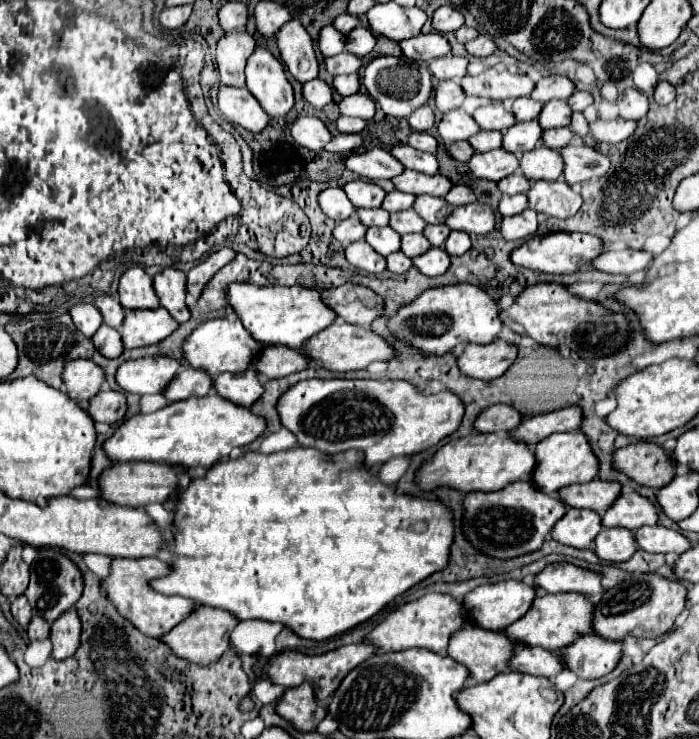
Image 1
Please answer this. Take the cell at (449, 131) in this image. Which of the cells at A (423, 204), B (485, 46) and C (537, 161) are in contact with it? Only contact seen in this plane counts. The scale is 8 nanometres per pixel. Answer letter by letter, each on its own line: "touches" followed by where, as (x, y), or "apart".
A: apart
B: apart
C: apart

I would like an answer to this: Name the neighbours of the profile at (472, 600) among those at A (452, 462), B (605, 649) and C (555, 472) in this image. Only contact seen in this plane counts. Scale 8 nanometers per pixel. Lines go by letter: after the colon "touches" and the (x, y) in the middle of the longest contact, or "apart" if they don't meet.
A: apart
B: apart
C: apart

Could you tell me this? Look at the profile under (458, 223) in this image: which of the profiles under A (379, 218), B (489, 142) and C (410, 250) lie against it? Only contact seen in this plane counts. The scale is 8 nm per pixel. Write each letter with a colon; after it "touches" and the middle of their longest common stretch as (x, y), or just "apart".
A: apart
B: apart
C: apart

